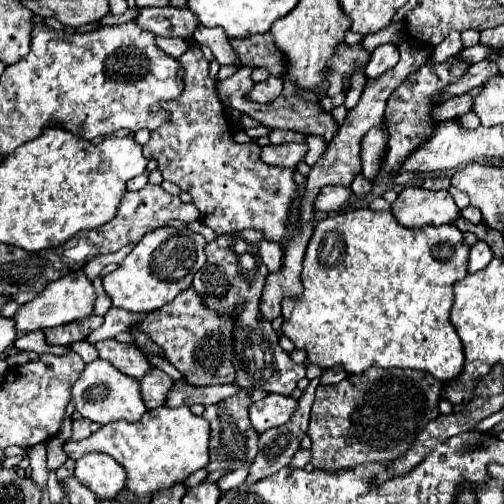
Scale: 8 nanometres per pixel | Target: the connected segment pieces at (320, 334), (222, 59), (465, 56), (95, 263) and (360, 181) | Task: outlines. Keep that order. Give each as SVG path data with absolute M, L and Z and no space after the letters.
M369 208L351 210L345 214L331 216L331 218L317 224L317 228L309 240L305 260L303 260L303 272L301 272L301 280L303 280L305 290L299 298L291 298L291 300L283 302L283 326L281 326L281 330L295 344L295 348L301 348L307 352L307 358L311 364L317 364L323 370L327 370L331 366L343 366L347 374L363 374L371 366L385 368L385 370L389 370L389 368L411 368L411 370L431 374L433 378L437 378L443 384L453 382L463 372L465 354L463 354L463 344L461 344L449 316L451 316L451 306L453 306L453 284L469 274L467 272L467 258L469 258L469 244L465 242L463 232L453 224L425 226L423 230L409 230L409 228L399 226L391 212L371 212Z
M197 26L195 34L193 34L193 40L207 46L207 48L211 48L211 52L215 54L215 58L221 66L235 65L239 67L239 60L233 54L233 48L229 46L229 38L227 38L225 30Z
M477 44L477 46L473 46L473 48L463 48L461 54L459 54L459 60L469 62L469 64L475 64L475 62L485 60L491 52L493 52L493 50L489 50L489 48L485 48L485 46Z
M127 244L127 246L123 246L119 252L95 256L93 260L89 260L89 262L83 266L83 270L85 270L85 274L89 274L89 278L95 278L95 276L101 274L101 270L103 270L107 264L111 264L111 262L115 262L115 264L121 262L133 248L135 248L135 244Z
M359 174L359 176L353 180L351 190L353 190L353 194L357 194L357 196L367 196L367 194L371 192L371 182L369 182L363 174Z

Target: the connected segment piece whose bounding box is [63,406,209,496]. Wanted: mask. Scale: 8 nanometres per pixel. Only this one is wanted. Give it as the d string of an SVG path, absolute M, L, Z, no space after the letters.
M161 406L147 410L139 422L113 422L105 424L97 434L77 442L65 442L63 452L67 458L81 458L89 452L103 452L113 456L127 470L127 488L137 494L153 494L163 488L171 488L183 482L189 474L205 468L209 462L209 422L203 416L195 416L189 408Z

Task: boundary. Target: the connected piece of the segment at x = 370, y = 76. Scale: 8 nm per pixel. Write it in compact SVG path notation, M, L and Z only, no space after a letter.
M381 44L373 54L371 60L365 68L365 76L367 80L375 80L381 74L385 74L385 70L391 70L395 64L399 62L399 52L395 44Z

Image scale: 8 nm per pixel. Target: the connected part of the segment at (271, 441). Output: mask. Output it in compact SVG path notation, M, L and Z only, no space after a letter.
M319 378L309 382L307 390L303 392L299 400L297 414L293 414L293 420L289 420L285 426L279 426L277 430L267 430L259 436L259 452L257 452L255 462L249 468L249 476L245 484L259 482L267 478L269 474L275 474L281 468L291 464L293 454L299 450L301 438L307 434L309 412L315 400L317 384L319 384Z

